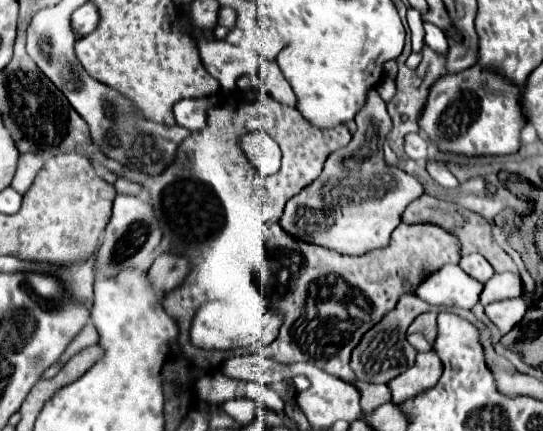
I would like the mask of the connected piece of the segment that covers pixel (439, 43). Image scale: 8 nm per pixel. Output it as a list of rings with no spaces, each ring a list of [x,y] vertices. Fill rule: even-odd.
[[[423,22],[423,26],[425,30],[425,43],[437,53],[446,56],[449,46],[444,33],[431,23]]]

